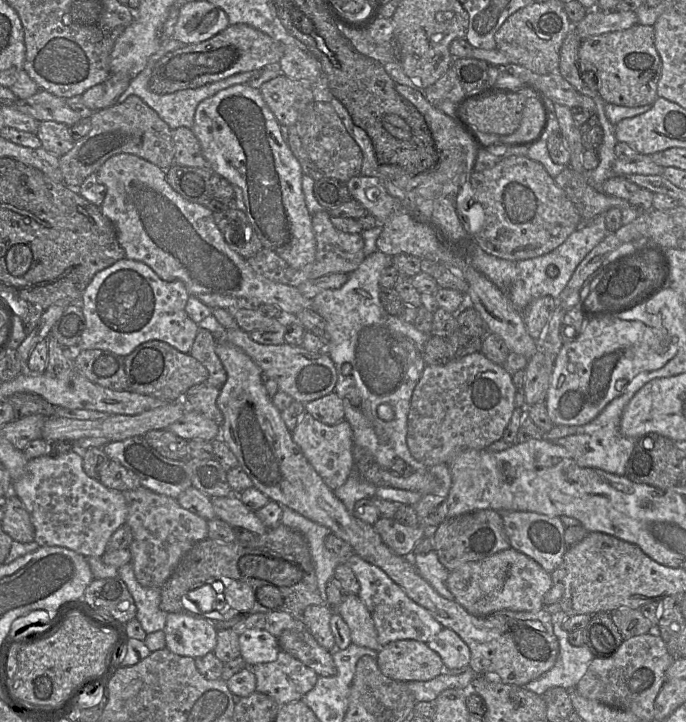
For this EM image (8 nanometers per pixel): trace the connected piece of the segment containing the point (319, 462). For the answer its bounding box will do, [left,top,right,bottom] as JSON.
[292,413,354,490]

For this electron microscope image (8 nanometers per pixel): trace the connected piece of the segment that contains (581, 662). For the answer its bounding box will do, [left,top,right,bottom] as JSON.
[524,603,595,697]

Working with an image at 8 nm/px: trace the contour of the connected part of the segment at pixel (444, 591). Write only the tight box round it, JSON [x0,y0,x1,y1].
[410,551,455,600]

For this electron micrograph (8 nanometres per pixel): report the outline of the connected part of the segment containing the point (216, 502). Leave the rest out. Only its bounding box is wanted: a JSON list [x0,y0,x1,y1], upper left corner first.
[211,494,268,535]

